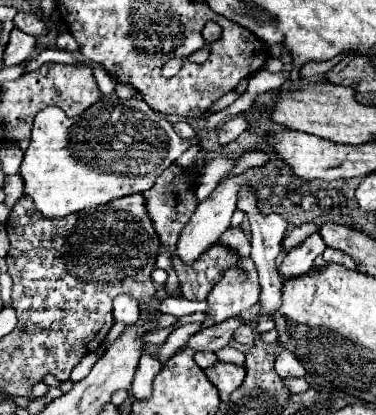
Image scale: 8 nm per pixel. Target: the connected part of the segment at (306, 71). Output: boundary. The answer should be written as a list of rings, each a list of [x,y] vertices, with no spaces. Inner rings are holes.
[[[342,53],[342,55],[338,55],[338,57],[335,57],[334,59],[331,59],[329,61],[323,61],[320,63],[309,62],[300,69],[300,76],[301,78],[308,78],[314,75],[323,75],[324,73],[332,69],[332,67],[334,67],[334,65],[336,65],[345,56],[346,55]]]

